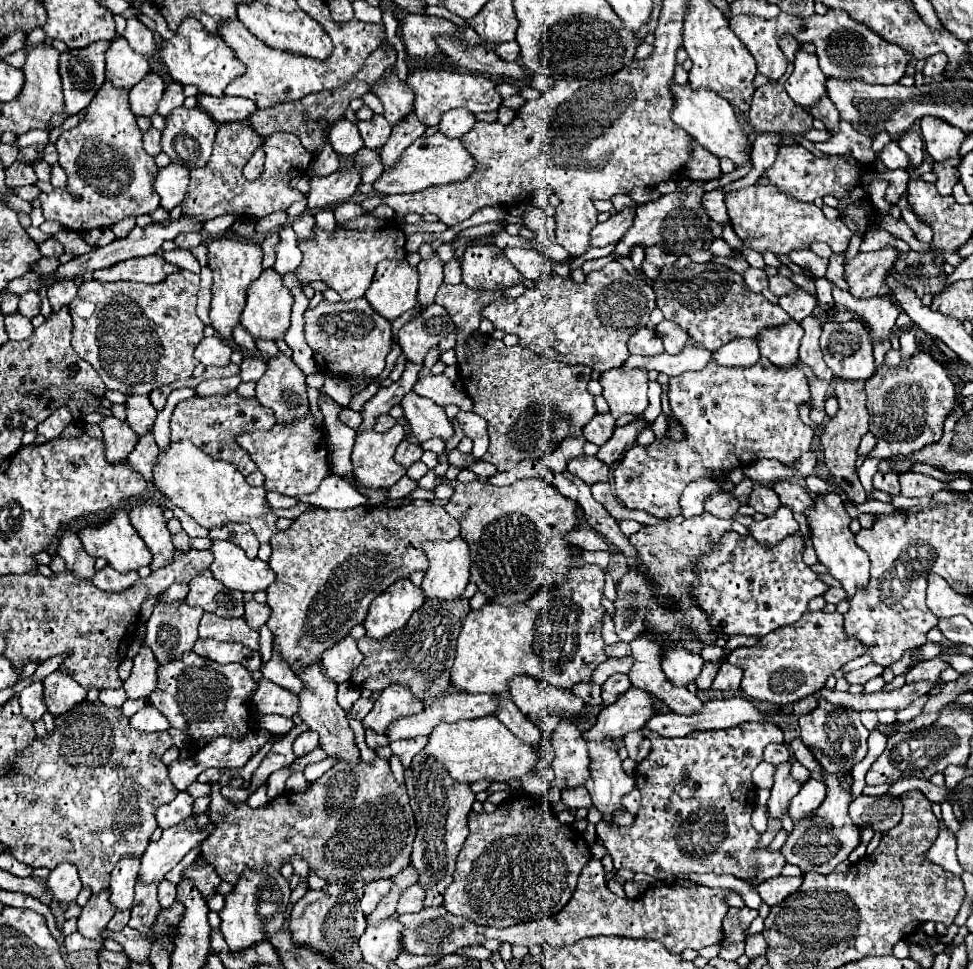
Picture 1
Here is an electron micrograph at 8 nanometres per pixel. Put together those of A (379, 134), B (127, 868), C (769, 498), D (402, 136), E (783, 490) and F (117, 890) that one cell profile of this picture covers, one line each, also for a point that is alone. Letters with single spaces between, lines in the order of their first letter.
A
B F
C
D
E

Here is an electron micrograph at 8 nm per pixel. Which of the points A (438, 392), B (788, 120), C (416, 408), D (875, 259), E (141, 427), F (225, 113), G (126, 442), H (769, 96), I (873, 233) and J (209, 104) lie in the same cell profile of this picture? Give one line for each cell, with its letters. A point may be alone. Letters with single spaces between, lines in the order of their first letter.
A
B H
C
D
E
F J
G
I

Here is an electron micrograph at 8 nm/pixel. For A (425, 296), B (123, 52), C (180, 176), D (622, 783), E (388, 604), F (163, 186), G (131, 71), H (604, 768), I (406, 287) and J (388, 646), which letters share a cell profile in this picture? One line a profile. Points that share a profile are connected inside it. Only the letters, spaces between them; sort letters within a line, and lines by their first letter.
A
B G
C F
D H
E
I
J

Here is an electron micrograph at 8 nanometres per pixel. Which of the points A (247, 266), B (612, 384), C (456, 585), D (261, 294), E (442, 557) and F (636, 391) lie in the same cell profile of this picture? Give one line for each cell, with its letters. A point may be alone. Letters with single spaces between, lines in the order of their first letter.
A
B F
C E
D

